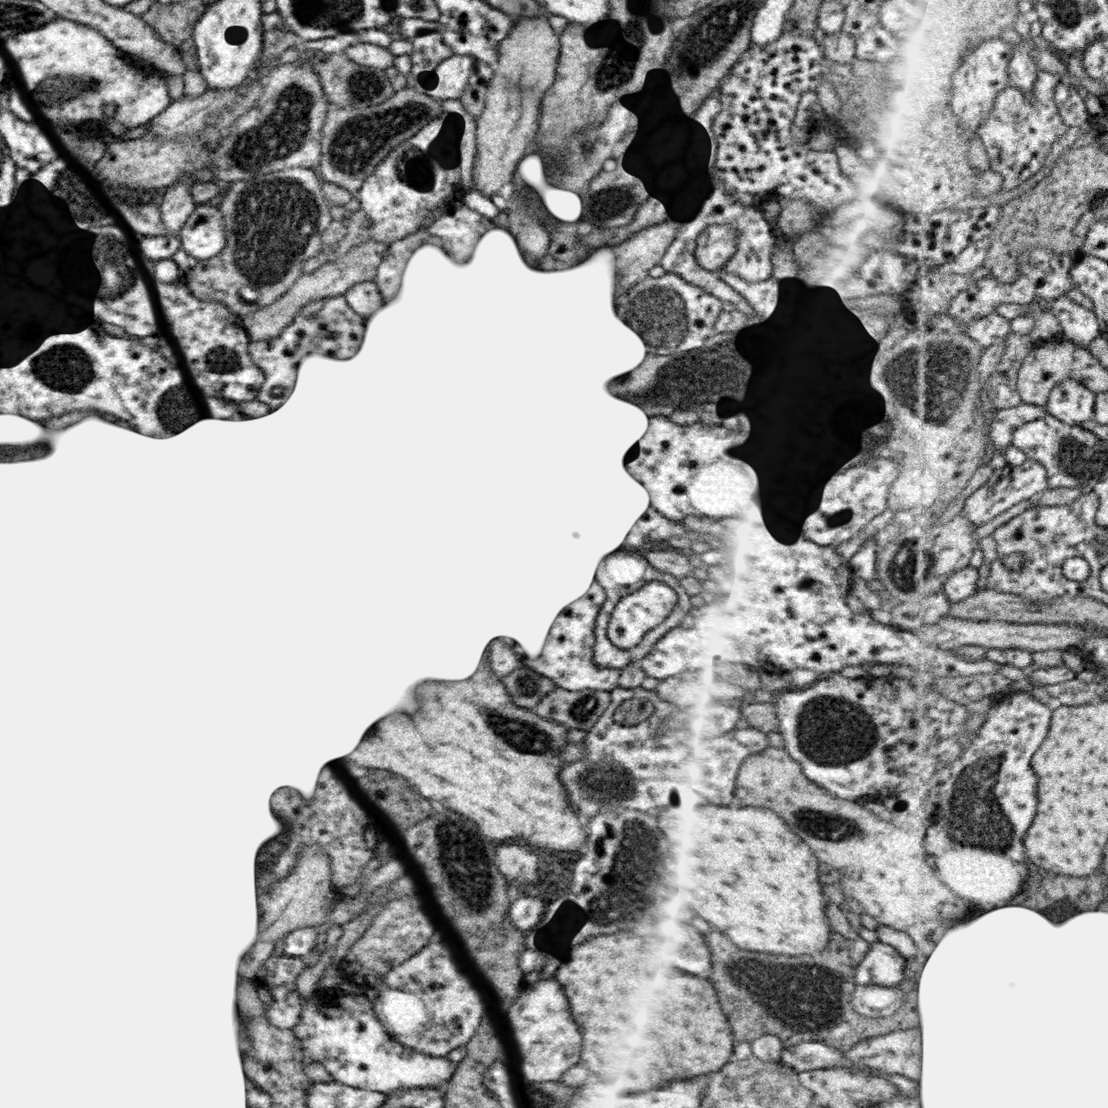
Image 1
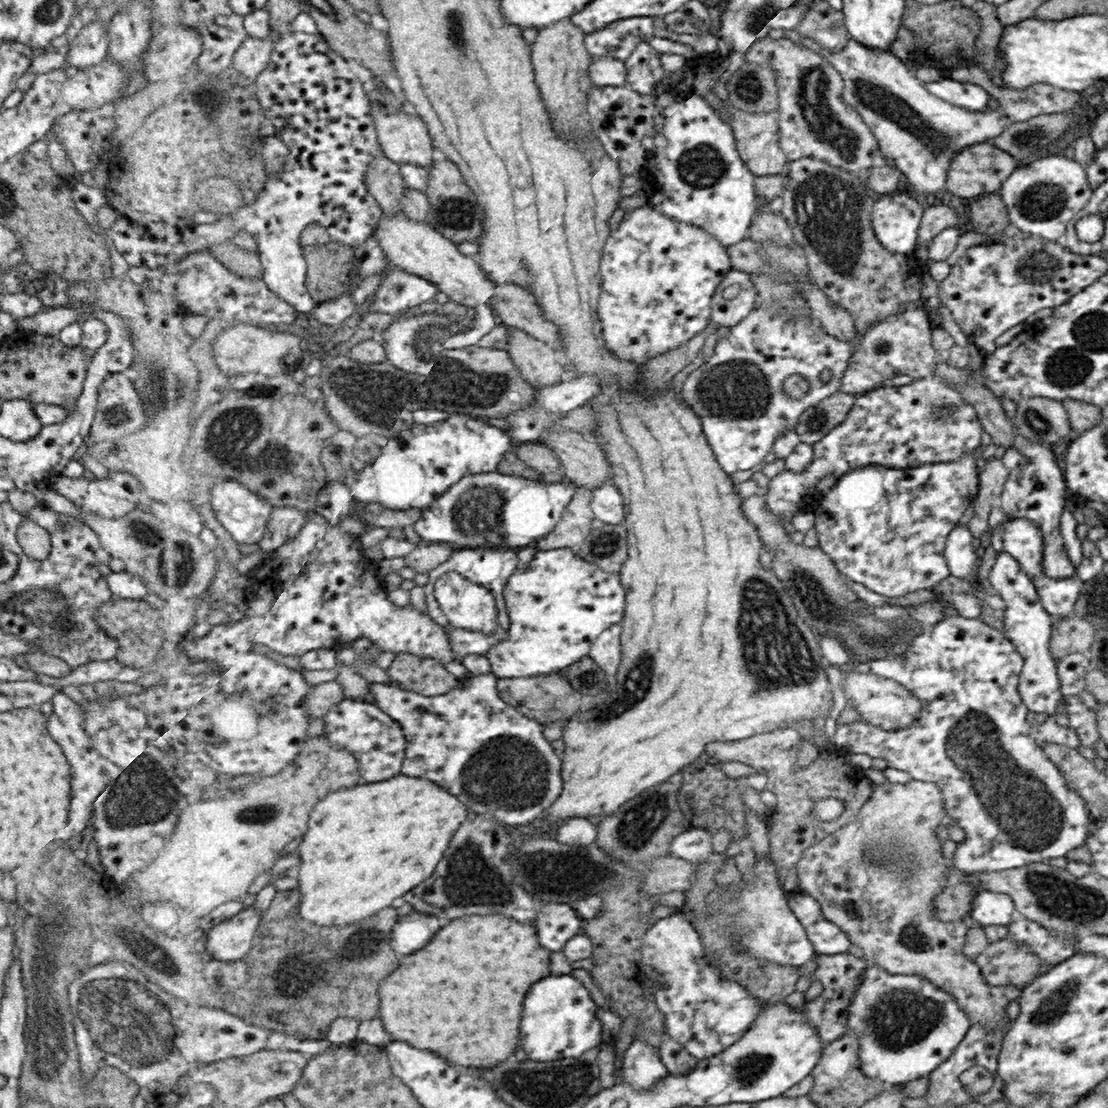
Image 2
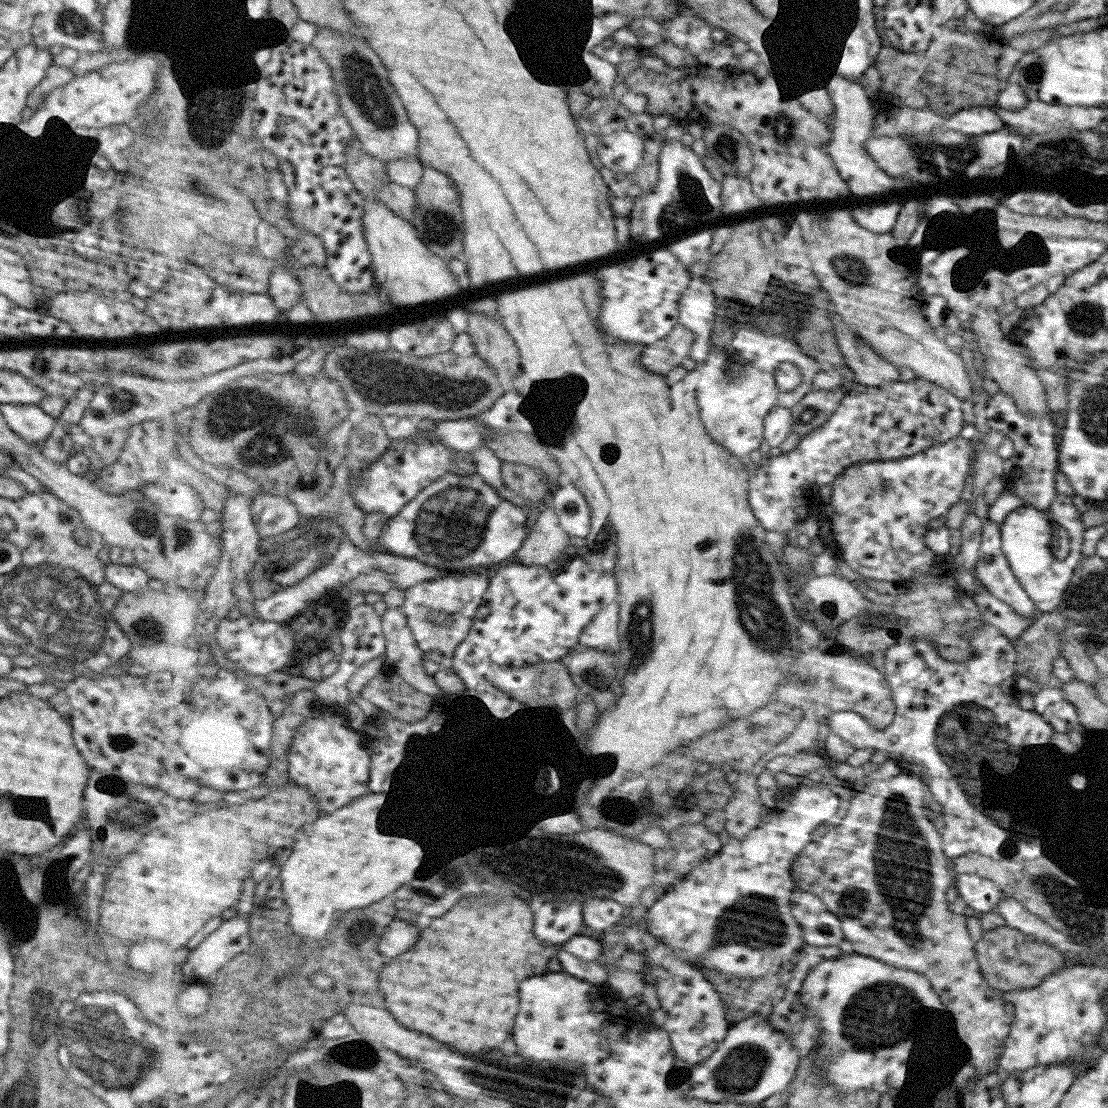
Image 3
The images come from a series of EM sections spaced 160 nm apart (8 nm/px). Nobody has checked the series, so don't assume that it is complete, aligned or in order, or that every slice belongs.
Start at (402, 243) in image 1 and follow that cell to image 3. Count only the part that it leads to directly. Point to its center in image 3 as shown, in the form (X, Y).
(642, 282)

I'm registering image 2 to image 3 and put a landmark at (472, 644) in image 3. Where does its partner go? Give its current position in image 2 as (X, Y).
(495, 627)

